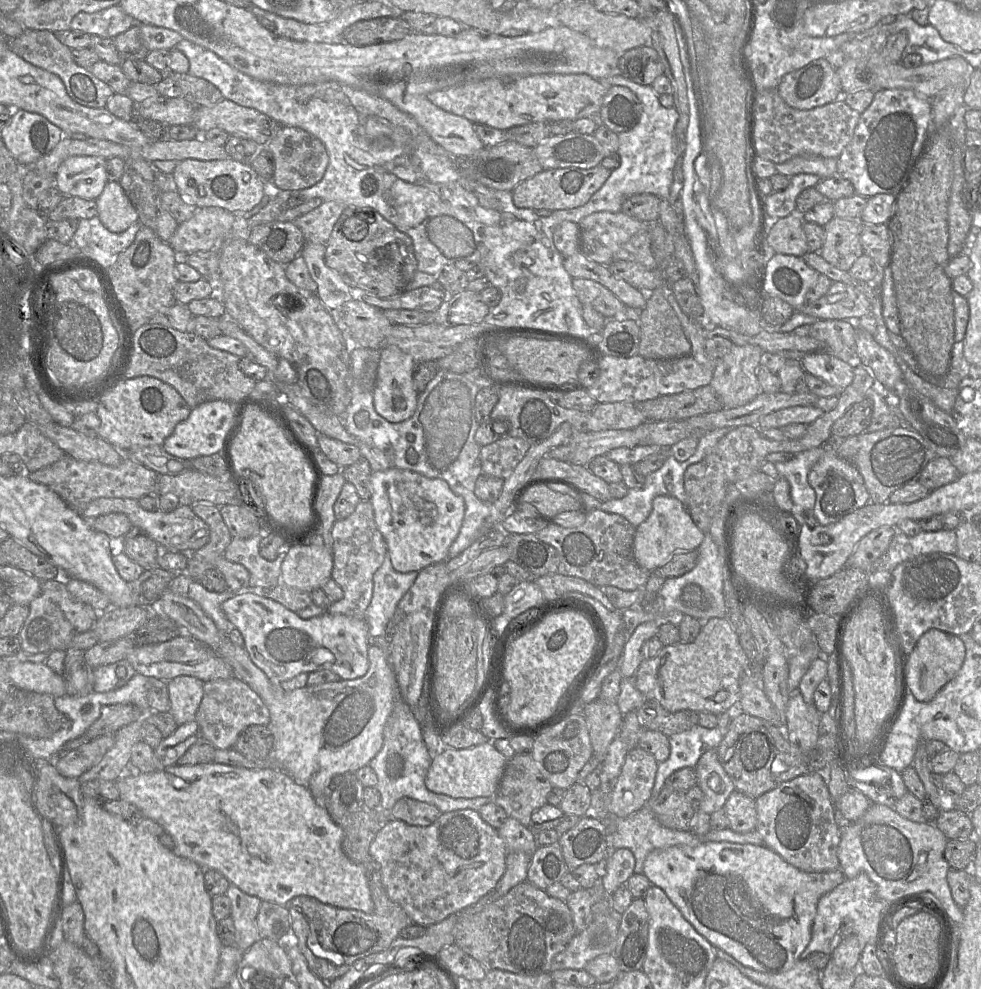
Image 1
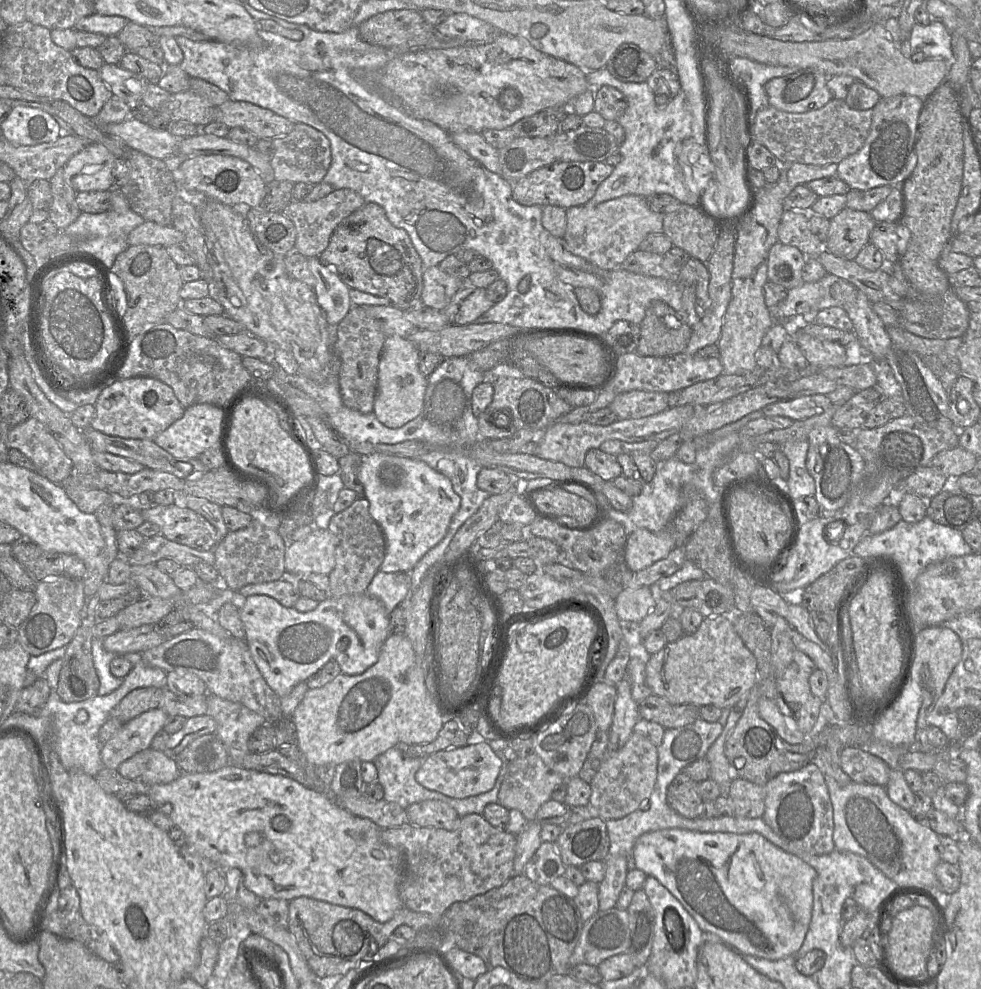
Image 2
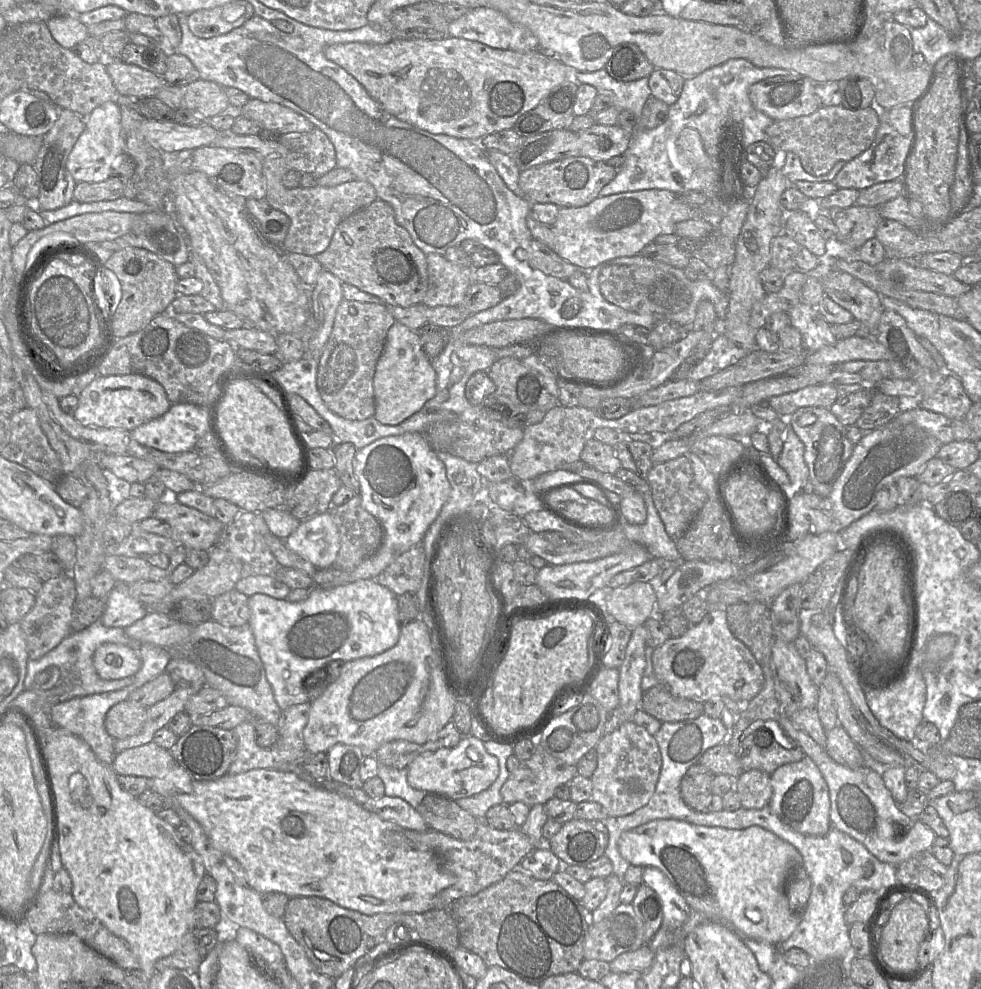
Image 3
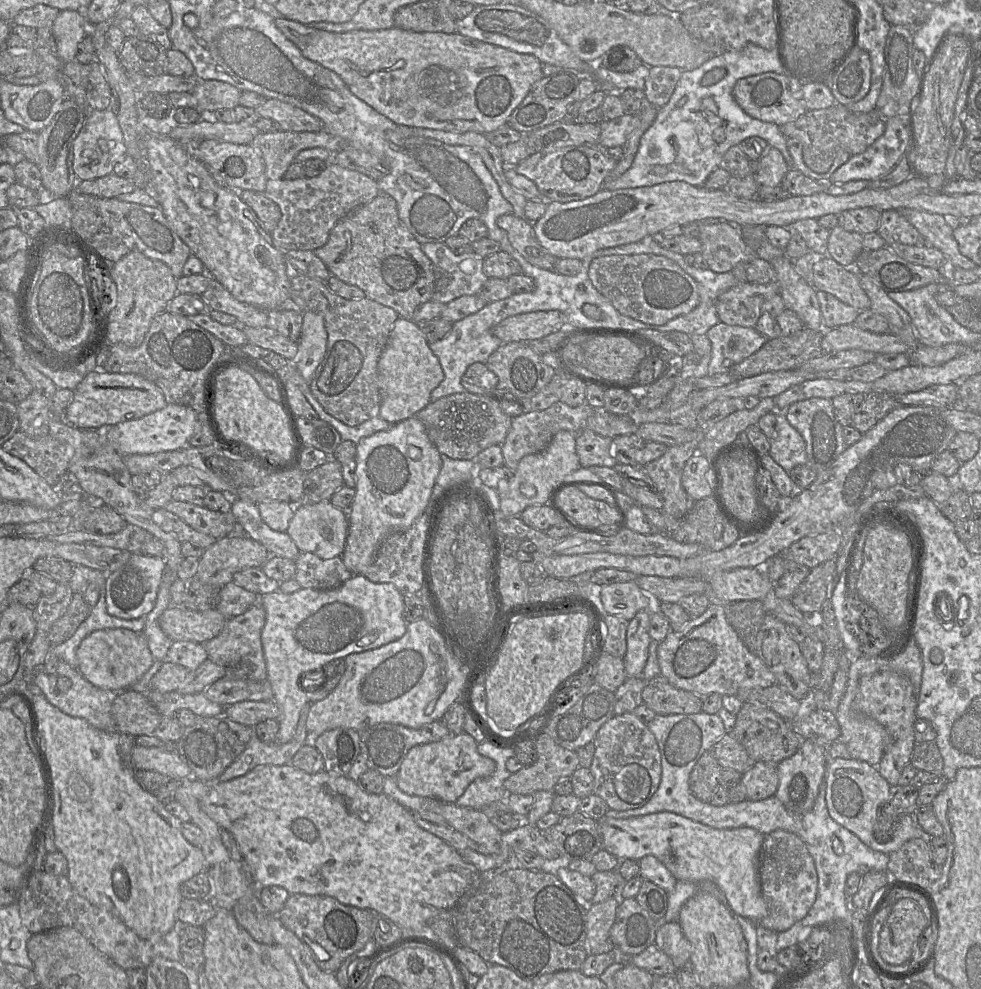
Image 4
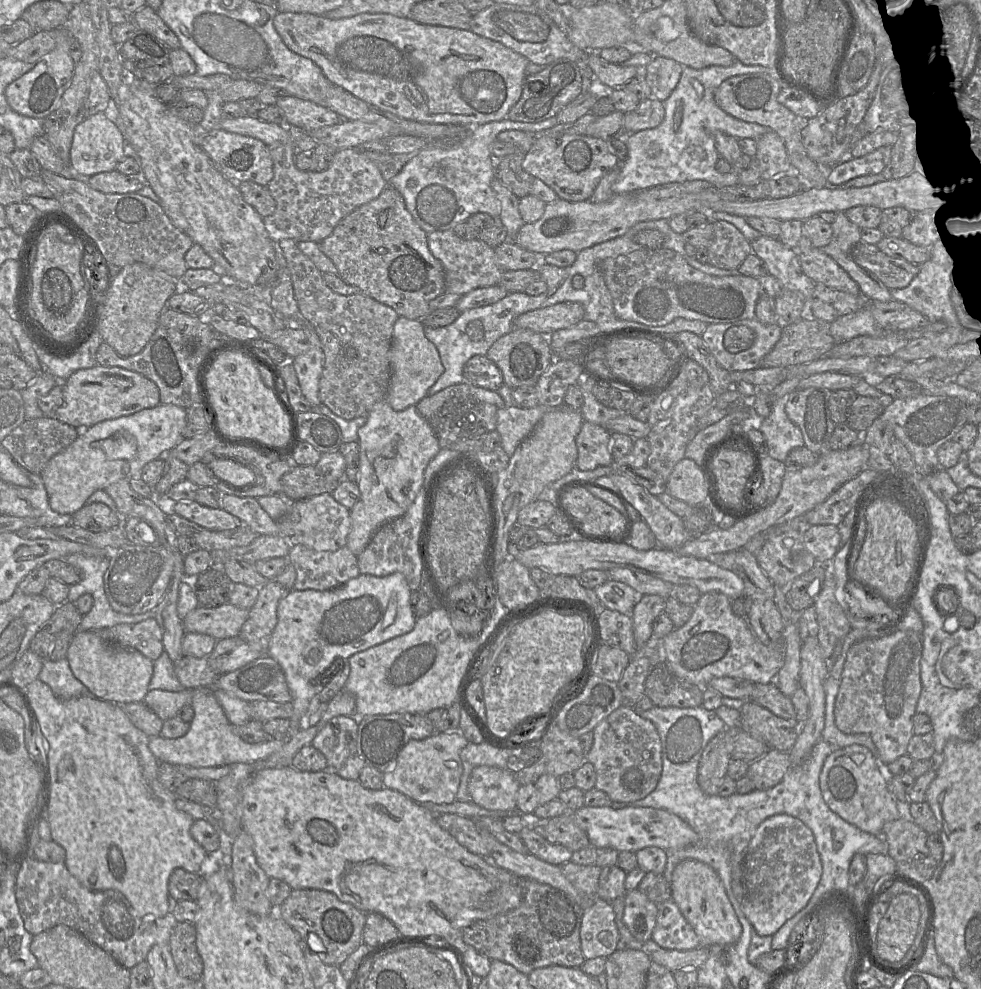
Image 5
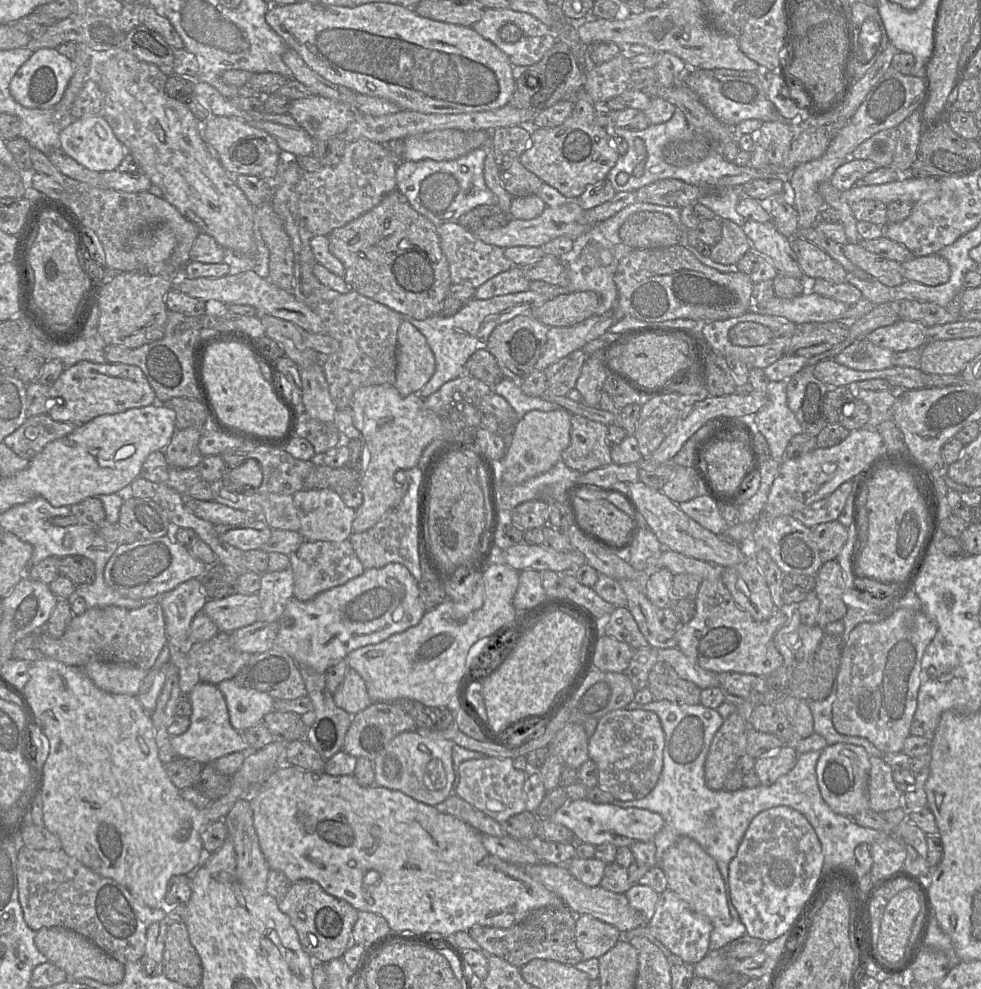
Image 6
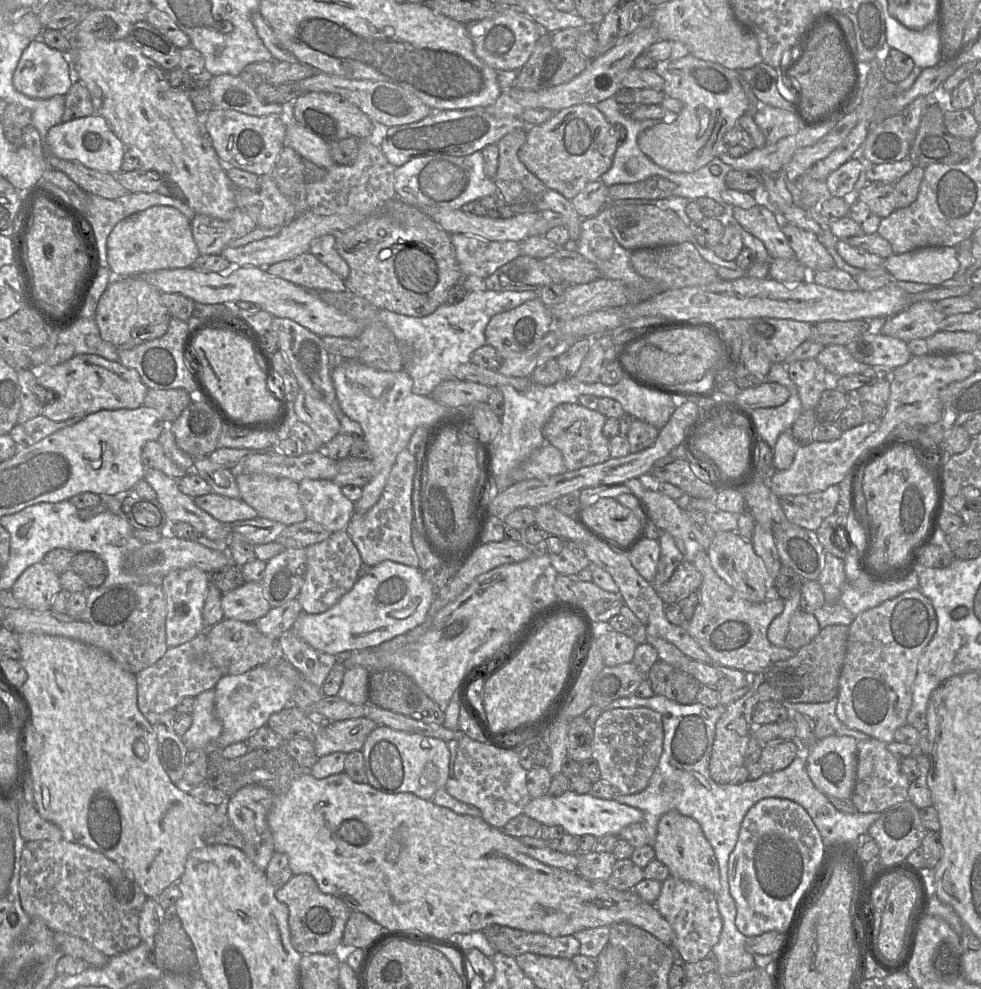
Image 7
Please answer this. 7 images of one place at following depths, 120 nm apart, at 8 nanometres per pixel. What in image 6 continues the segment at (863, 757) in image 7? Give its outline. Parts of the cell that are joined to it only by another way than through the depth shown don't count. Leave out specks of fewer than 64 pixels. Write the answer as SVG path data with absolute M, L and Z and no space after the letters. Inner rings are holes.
M869 757L869 761L869 809L881 813L903 806L904 793L896 787L891 767L879 757Z

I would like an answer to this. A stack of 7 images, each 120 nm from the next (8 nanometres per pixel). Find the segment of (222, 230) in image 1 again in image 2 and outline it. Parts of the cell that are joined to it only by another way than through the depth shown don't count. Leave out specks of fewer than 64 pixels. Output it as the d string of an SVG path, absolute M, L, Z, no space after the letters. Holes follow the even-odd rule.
M144 221L133 229L128 236L128 245L149 245L167 247L185 241L183 233L174 227L161 226L154 222Z

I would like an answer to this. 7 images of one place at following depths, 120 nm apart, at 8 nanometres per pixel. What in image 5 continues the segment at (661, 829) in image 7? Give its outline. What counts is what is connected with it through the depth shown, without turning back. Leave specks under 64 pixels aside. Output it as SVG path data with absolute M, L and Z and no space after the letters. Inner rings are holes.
M698 860L680 862L672 873L671 895L696 932L701 946L730 945L741 936L742 926L735 914L718 873Z

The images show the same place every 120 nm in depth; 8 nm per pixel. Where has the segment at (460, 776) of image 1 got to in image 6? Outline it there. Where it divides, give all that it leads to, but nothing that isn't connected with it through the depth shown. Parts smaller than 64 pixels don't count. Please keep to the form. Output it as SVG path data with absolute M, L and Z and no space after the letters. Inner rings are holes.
M405 731L395 736L373 761L374 785L398 790L426 805L437 806L453 794L454 782L452 749L455 743L447 739L432 739L423 731Z

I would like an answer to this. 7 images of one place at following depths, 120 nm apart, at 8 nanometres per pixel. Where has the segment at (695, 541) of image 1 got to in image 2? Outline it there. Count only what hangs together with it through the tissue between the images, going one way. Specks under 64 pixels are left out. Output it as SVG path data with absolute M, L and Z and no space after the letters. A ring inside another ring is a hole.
M672 521L670 527L659 532L641 528L627 537L625 561L636 573L667 557L675 547Z

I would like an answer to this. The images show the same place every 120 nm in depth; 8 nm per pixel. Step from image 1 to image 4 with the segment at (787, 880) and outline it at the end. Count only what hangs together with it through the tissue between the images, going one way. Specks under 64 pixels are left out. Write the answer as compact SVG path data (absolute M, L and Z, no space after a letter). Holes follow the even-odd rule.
M669 811L625 819L604 816L597 821L602 836L603 849L619 860L639 861L647 855L655 856L677 881L691 881L698 884L704 881L714 882L724 893L728 902L726 907L731 913L739 914L756 923L768 914L758 872L758 855L765 835L759 831L750 827L715 829Z

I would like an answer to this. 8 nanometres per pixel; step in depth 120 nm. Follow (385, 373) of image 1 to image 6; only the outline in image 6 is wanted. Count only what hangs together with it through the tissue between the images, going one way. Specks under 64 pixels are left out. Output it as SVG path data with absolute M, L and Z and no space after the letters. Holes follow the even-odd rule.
M405 319L401 321L397 333L396 360L396 380L394 386L402 396L418 393L435 372L435 356L425 336Z

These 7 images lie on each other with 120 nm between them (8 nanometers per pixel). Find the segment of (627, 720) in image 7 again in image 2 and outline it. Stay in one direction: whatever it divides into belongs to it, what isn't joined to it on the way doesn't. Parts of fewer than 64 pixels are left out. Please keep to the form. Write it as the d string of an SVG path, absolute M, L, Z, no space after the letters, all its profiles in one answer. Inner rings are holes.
M633 732L632 735L630 736L630 738L628 739L628 741L625 743L625 745L619 751L617 751L616 753L607 753L607 749L606 749L604 757L599 760L601 763L600 768L599 768L598 772L596 773L596 775L594 776L594 778L592 779L592 781L589 783L590 787L591 787L591 796L590 796L590 800L589 800L589 806L592 809L593 813L595 815L599 816L600 818L602 818L603 820L618 820L636 810L639 810L641 808L647 808L647 802L649 801L650 795L653 791L653 788L656 783L656 778L657 778L657 769L658 769L658 749L657 749L657 747L646 737L642 736L641 734Z

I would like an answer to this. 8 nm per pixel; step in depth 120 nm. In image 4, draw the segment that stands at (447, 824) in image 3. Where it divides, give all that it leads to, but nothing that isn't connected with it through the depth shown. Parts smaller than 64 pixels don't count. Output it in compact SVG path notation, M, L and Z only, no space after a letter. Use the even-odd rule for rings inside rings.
M440 802L435 813L467 838L468 849L484 855L498 853L502 833L492 824L486 813L448 802Z

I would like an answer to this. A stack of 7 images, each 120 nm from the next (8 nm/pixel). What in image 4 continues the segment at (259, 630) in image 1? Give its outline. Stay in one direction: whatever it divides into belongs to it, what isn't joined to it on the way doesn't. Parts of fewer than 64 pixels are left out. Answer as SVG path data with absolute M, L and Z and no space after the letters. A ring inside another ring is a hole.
M362 574L353 575L340 586L329 590L301 588L292 594L275 591L259 596L266 613L261 633L261 643L266 662L267 680L270 682L274 701L280 709L279 732L273 743L285 744L295 734L300 712L310 702L310 692L316 684L322 685L323 667L331 661L345 659L352 653L360 653L384 646L400 639L407 629L404 620L404 595L391 583L373 583Z

